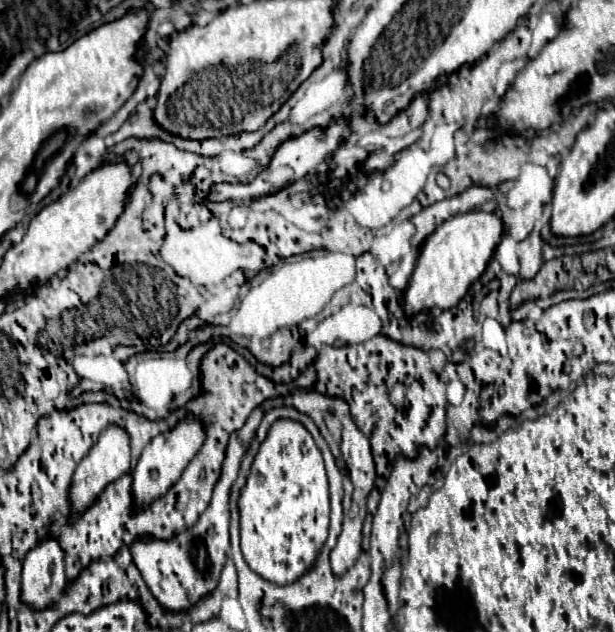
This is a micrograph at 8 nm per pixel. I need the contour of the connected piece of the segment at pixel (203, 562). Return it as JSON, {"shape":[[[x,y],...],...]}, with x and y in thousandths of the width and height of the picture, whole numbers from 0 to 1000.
{"shape":[[[392,691],[385,701],[372,695],[372,710],[366,714],[366,733],[359,739],[359,755],[346,774],[346,786],[340,802],[327,812],[324,824],[314,837],[301,843],[288,843],[281,853],[252,853],[252,850],[226,850],[213,862],[216,891],[229,903],[239,929],[252,941],[252,948],[272,967],[304,967],[314,954],[320,954],[333,938],[346,935],[356,919],[356,907],[363,900],[369,872],[372,872],[372,774],[385,755],[385,733],[402,710],[402,698],[408,691]]]}

